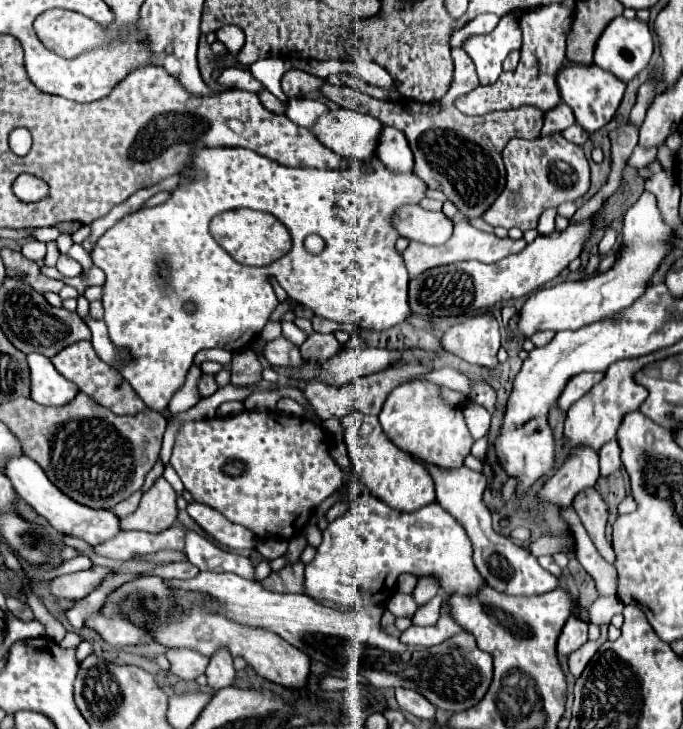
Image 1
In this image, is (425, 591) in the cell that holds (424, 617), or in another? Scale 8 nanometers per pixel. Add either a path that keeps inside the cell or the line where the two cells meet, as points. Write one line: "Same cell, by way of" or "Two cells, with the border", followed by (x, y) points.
Two cells, with the border (418, 607), (424, 607), (424, 604), (430, 602), (432, 598), (435, 598), (440, 592), (442, 592)

